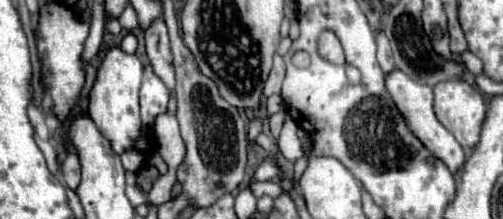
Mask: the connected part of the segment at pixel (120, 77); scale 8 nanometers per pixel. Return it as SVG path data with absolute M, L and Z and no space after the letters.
M119 45L109 47L103 55L95 83L89 91L89 117L95 121L99 131L109 139L115 153L123 153L131 147L131 139L139 135L139 85L141 85L143 65L137 55L127 55Z

